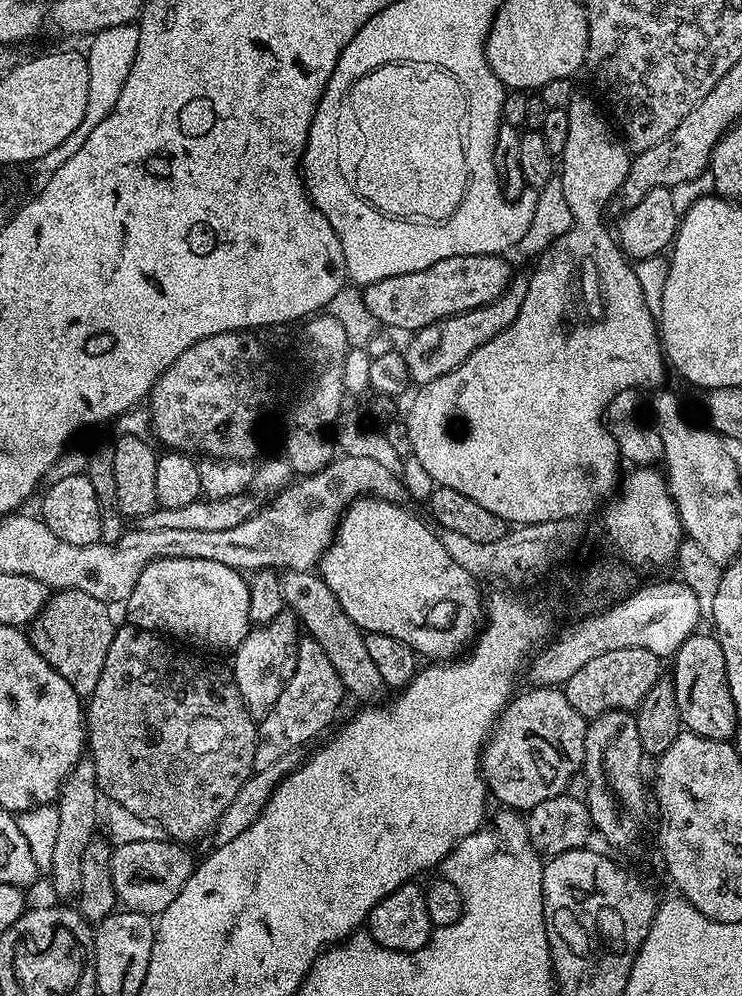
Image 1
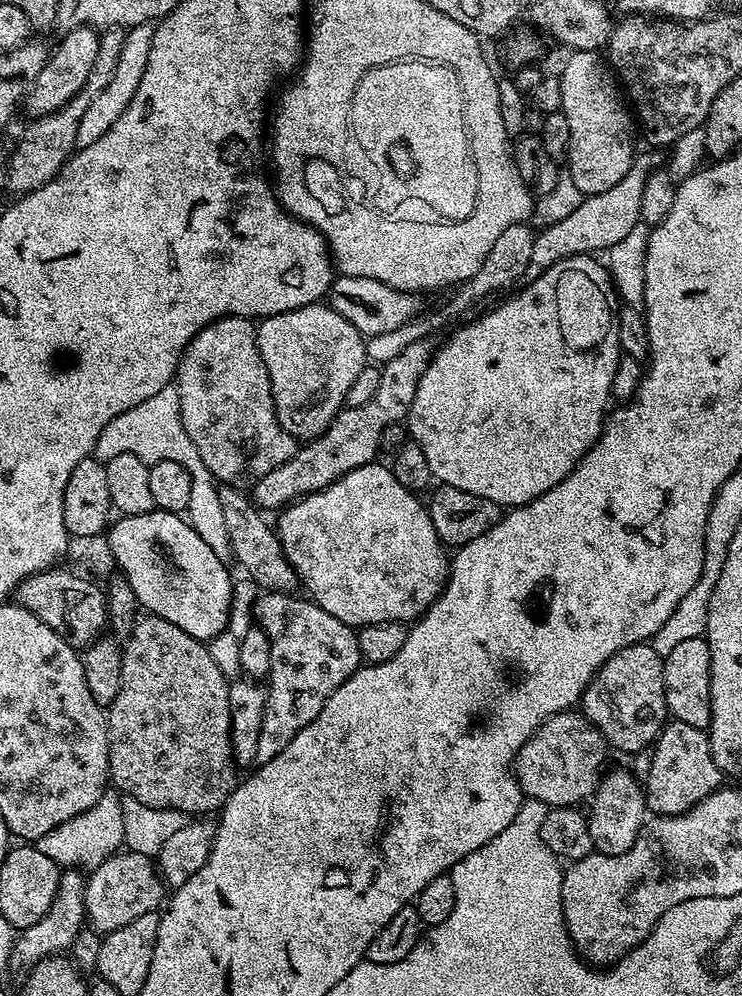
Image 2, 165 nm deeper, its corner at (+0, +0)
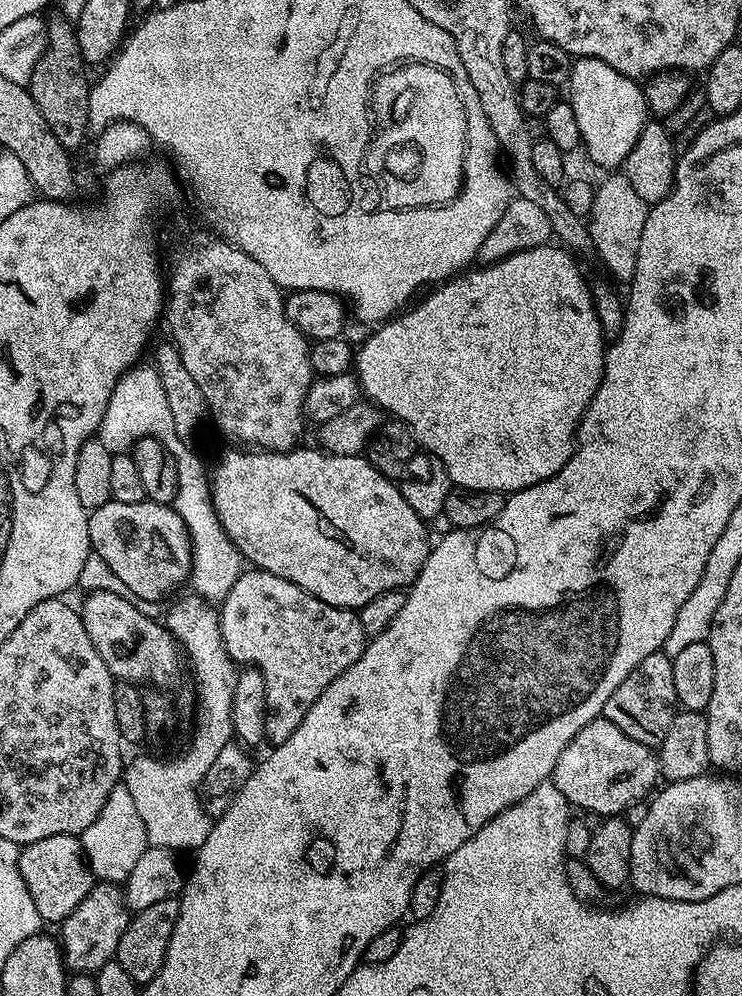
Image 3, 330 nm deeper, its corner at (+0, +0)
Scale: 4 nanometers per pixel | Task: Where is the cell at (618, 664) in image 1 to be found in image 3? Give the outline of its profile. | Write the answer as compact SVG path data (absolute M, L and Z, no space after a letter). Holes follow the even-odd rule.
M658 651L650 654L650 658L642 658L634 670L610 694L602 713L603 719L614 722L622 734L630 734L634 742L642 742L647 748L659 749L662 738L666 738L666 730L670 730L670 722L674 722L678 705L674 694L674 666L672 657Z

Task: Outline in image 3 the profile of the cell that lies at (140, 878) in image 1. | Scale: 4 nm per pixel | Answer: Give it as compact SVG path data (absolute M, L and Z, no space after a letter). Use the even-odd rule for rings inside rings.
M93 883L90 894L78 902L76 909L58 928L58 943L64 954L67 971L72 974L95 974L115 957L118 942L130 919L130 909L123 891L115 884Z

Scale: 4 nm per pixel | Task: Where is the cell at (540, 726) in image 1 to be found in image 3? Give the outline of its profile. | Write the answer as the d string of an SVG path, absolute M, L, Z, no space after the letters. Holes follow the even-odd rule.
M603 718L594 719L578 730L570 746L562 750L562 758L558 758L550 777L573 809L593 811L605 818L627 813L628 807L641 803L660 779L657 753L642 742L634 742L630 734L622 734L614 722Z

